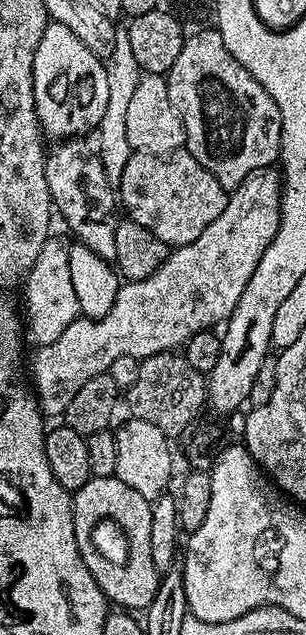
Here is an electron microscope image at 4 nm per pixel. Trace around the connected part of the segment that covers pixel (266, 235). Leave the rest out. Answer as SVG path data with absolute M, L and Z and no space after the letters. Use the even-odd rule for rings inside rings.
M274 166L253 169L241 185L230 192L225 209L197 241L184 247L176 247L167 256L167 260L145 281L124 282L117 293L117 301L113 301L113 309L100 319L75 319L57 341L48 347L38 348L31 359L31 383L33 394L39 400L39 409L44 416L66 416L69 401L89 381L89 377L97 377L112 370L118 359L135 359L142 361L150 355L162 351L175 351L184 343L202 331L209 331L226 324L227 318L241 301L241 293L247 291L249 277L255 275L257 261L269 249L273 237L279 228L279 202L283 196L283 181L280 172Z

